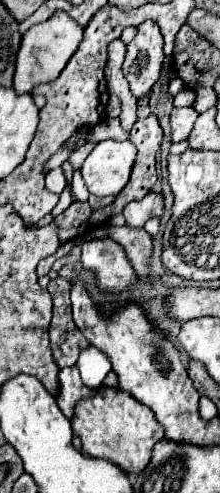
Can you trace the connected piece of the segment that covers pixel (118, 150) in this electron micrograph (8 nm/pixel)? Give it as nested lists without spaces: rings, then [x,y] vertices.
[[[101,141],[81,167],[87,189],[97,195],[117,195],[129,181],[135,147],[129,141]]]

